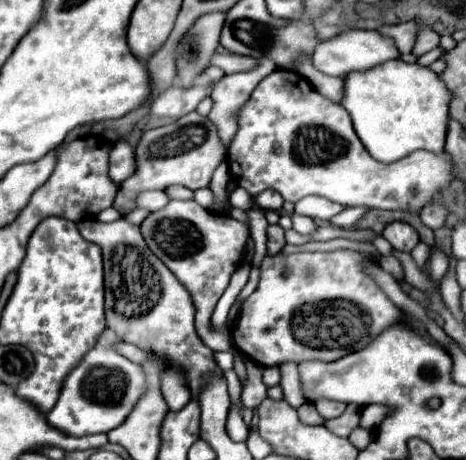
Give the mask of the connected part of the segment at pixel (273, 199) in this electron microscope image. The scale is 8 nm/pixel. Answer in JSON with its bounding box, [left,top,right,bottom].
[255,191,283,211]

